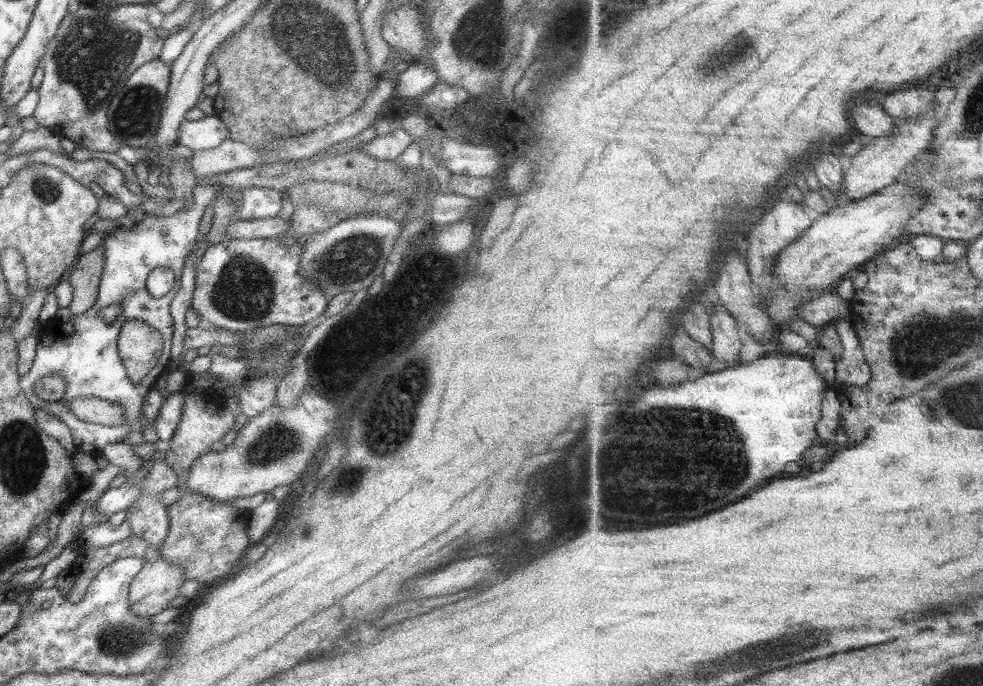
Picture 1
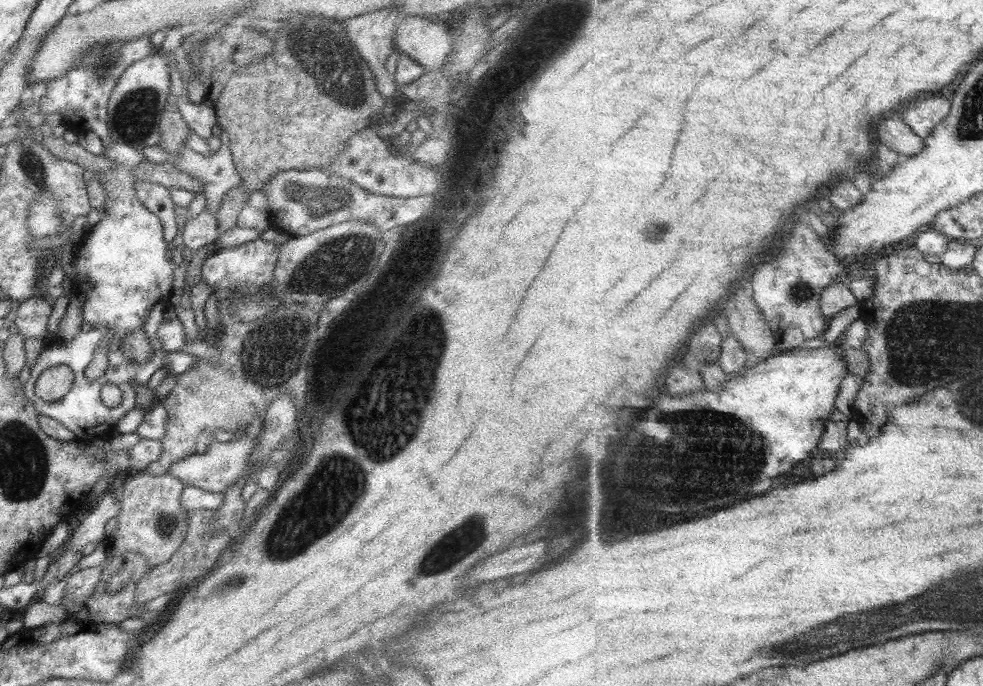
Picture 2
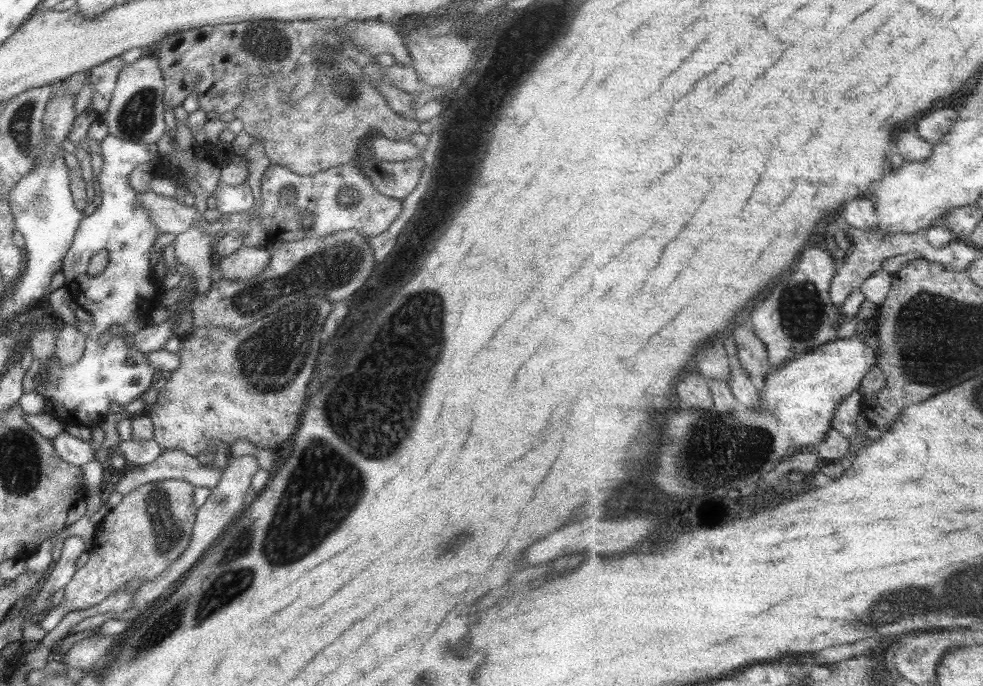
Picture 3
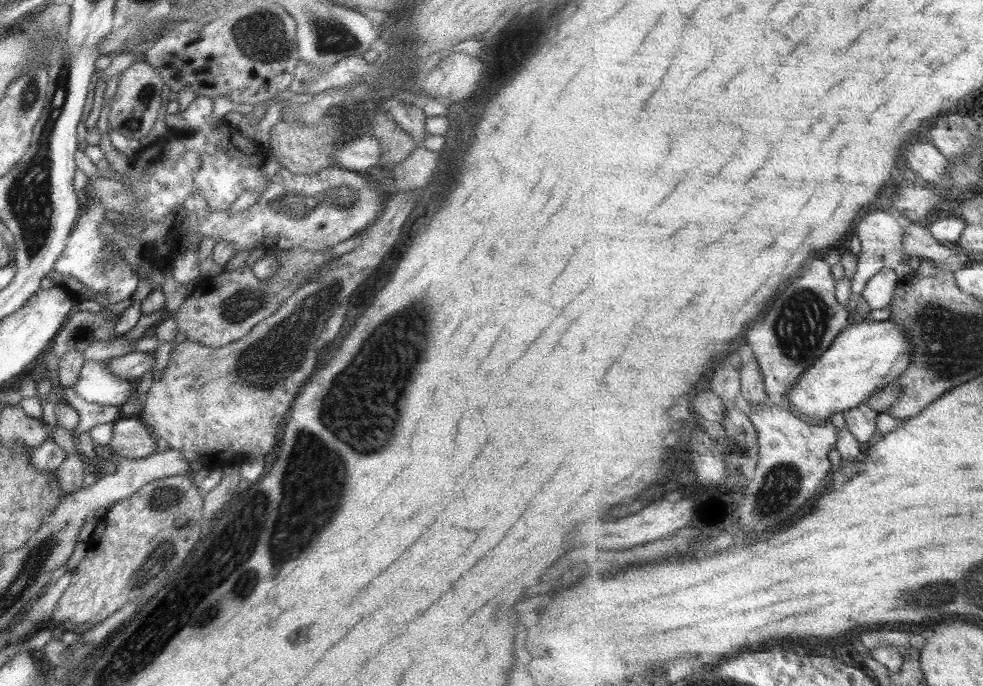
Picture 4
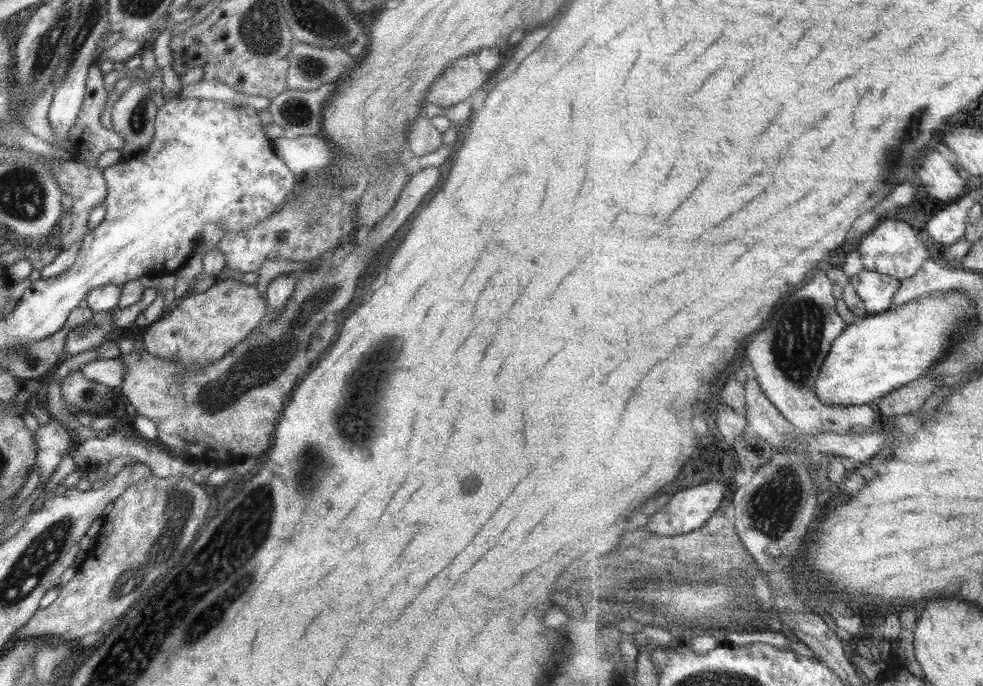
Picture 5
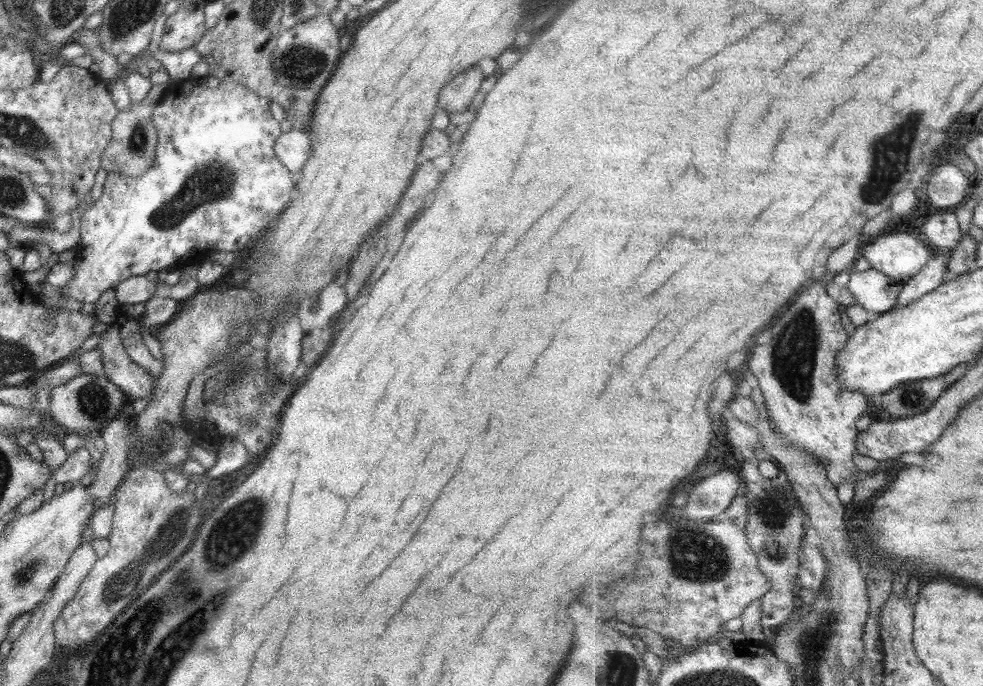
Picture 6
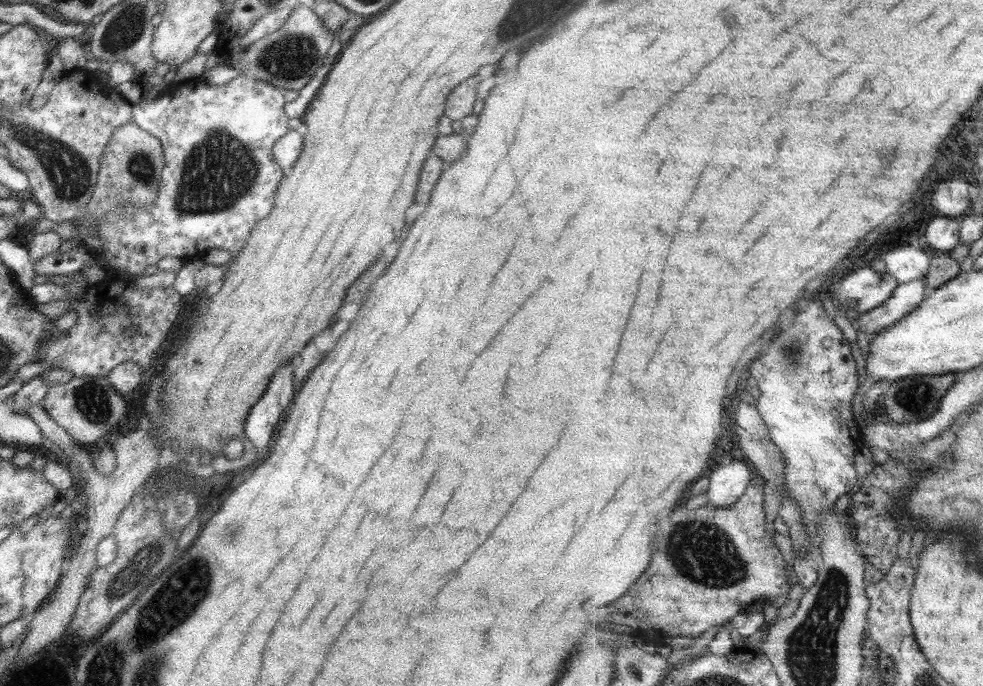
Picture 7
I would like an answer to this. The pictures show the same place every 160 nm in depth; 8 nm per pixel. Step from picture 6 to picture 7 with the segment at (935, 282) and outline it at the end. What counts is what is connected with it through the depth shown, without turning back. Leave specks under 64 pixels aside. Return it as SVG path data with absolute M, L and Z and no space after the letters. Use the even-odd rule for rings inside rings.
M925 279L900 284L885 304L858 316L860 330L870 338L877 336L917 310L926 299L925 291Z

